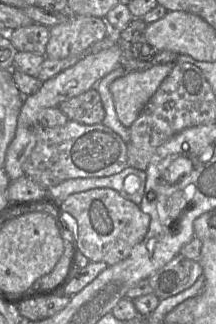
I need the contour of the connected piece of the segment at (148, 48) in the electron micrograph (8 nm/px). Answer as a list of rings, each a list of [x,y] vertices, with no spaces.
[[[132,18],[117,34],[117,45],[122,51],[120,66],[127,72],[147,70],[155,65],[176,63],[178,54],[172,51],[157,51],[144,38],[147,24],[143,18]]]

